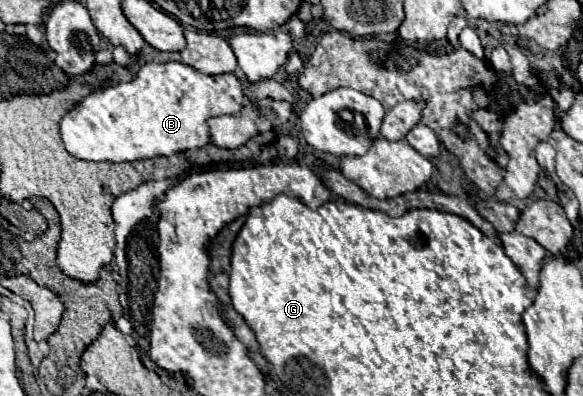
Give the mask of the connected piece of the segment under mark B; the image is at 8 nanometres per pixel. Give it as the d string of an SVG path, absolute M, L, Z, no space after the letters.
M181 62L143 64L131 82L85 96L61 120L65 150L81 160L133 162L209 144L207 118L241 112L243 88L233 72L207 76Z

